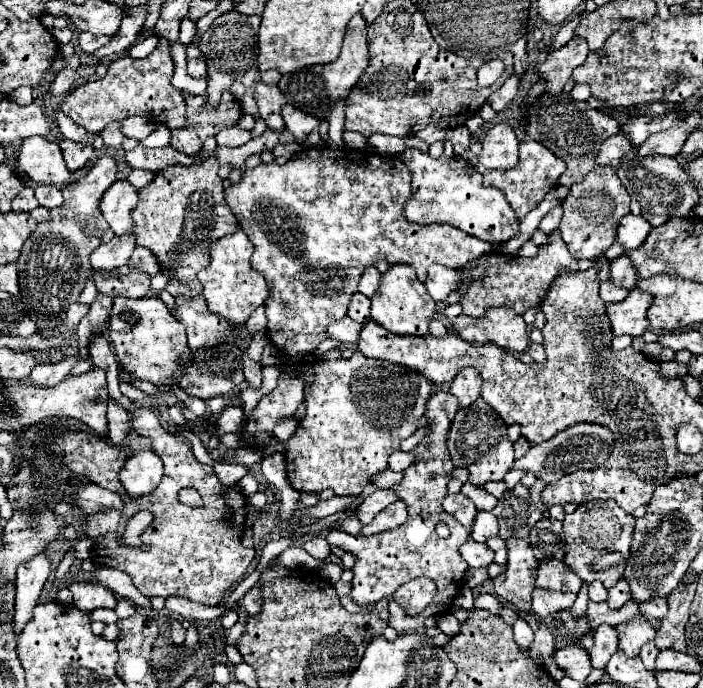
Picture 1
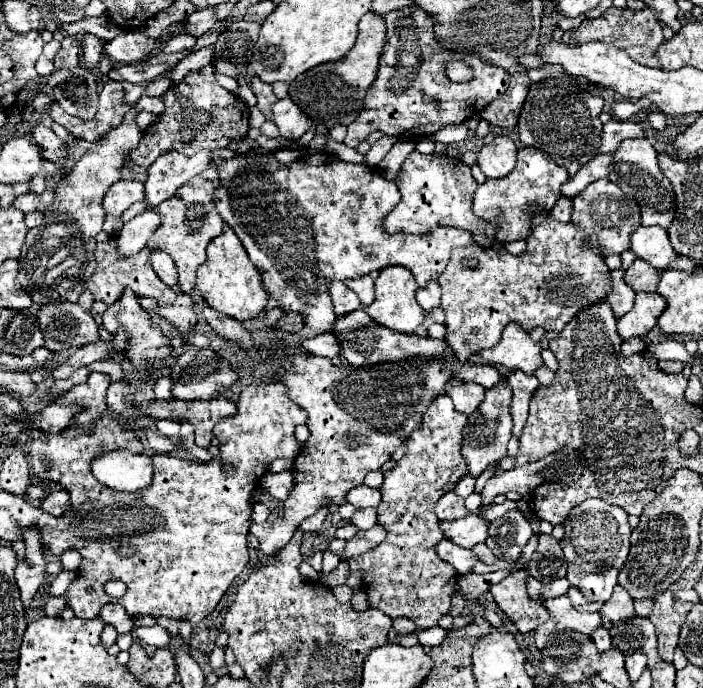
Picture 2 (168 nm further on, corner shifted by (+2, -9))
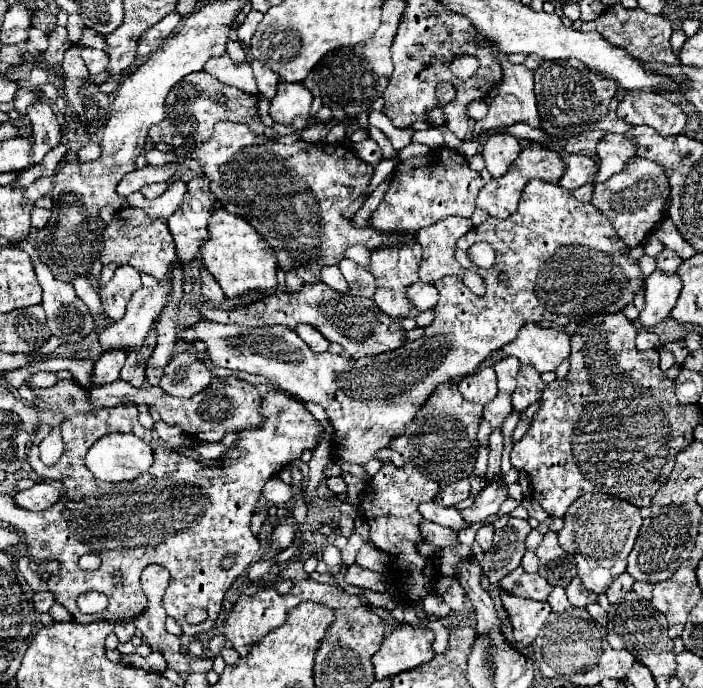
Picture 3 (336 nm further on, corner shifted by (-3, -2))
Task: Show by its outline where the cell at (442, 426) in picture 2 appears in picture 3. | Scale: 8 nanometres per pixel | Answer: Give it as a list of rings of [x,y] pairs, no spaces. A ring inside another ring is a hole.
[[[454,381],[438,385],[438,389],[434,389],[434,393],[422,405],[422,411],[418,413],[418,417],[414,417],[414,421],[406,427],[406,433],[402,433],[402,437],[394,437],[394,441],[390,445],[392,451],[396,451],[404,457],[404,467],[398,469],[398,467],[394,467],[394,463],[390,459],[386,459],[382,463],[382,469],[366,483],[366,489],[360,495],[362,517],[368,519],[368,525],[370,525],[370,543],[376,545],[378,549],[390,553],[390,568],[393,570],[394,566],[393,578],[398,595],[402,595],[402,597],[406,595],[406,599],[410,599],[412,603],[422,603],[422,599],[426,595],[436,593],[432,589],[432,581],[436,579],[436,567],[432,565],[431,558],[422,557],[416,551],[416,543],[422,541],[422,535],[418,531],[418,523],[422,521],[422,515],[418,513],[418,503],[434,501],[434,497],[440,489],[444,489],[446,485],[450,485],[458,479],[468,479],[472,475],[474,461],[478,455],[476,431],[478,431],[480,419],[482,419],[482,407],[466,401],[458,393],[458,385]]]

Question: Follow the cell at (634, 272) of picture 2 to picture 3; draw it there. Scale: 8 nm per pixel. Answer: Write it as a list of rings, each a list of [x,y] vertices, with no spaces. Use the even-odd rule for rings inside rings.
[[[664,249],[656,259],[658,259],[658,269],[666,271],[668,275],[670,273],[676,273],[678,271],[678,265],[682,265],[682,259],[678,257],[678,253],[674,253],[670,249]]]

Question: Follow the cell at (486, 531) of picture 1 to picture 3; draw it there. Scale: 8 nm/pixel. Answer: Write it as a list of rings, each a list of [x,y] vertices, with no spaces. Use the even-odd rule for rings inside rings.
[[[436,501],[418,505],[418,511],[422,513],[424,519],[430,519],[430,521],[434,521],[434,523],[438,523],[438,525],[444,525],[444,527],[450,527],[450,529],[454,529],[456,533],[458,533],[460,529],[468,527],[468,523],[462,519],[460,511],[456,511],[454,507],[442,507],[442,505],[438,505]]]

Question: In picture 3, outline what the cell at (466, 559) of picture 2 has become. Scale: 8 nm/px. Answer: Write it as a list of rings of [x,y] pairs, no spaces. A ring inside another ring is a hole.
[[[422,519],[420,523],[420,531],[422,531],[422,537],[432,543],[434,547],[438,549],[444,549],[448,545],[458,545],[458,539],[456,539],[456,533],[448,527],[442,527],[442,525],[436,525],[432,521],[426,521]]]

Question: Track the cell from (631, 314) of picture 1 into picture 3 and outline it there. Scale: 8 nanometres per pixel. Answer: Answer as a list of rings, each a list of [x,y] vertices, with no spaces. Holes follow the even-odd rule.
[[[656,269],[646,279],[646,291],[644,291],[646,305],[644,305],[638,321],[644,327],[658,325],[674,309],[680,289],[682,289],[682,281],[678,275],[666,275],[666,273],[662,273],[662,269]]]

